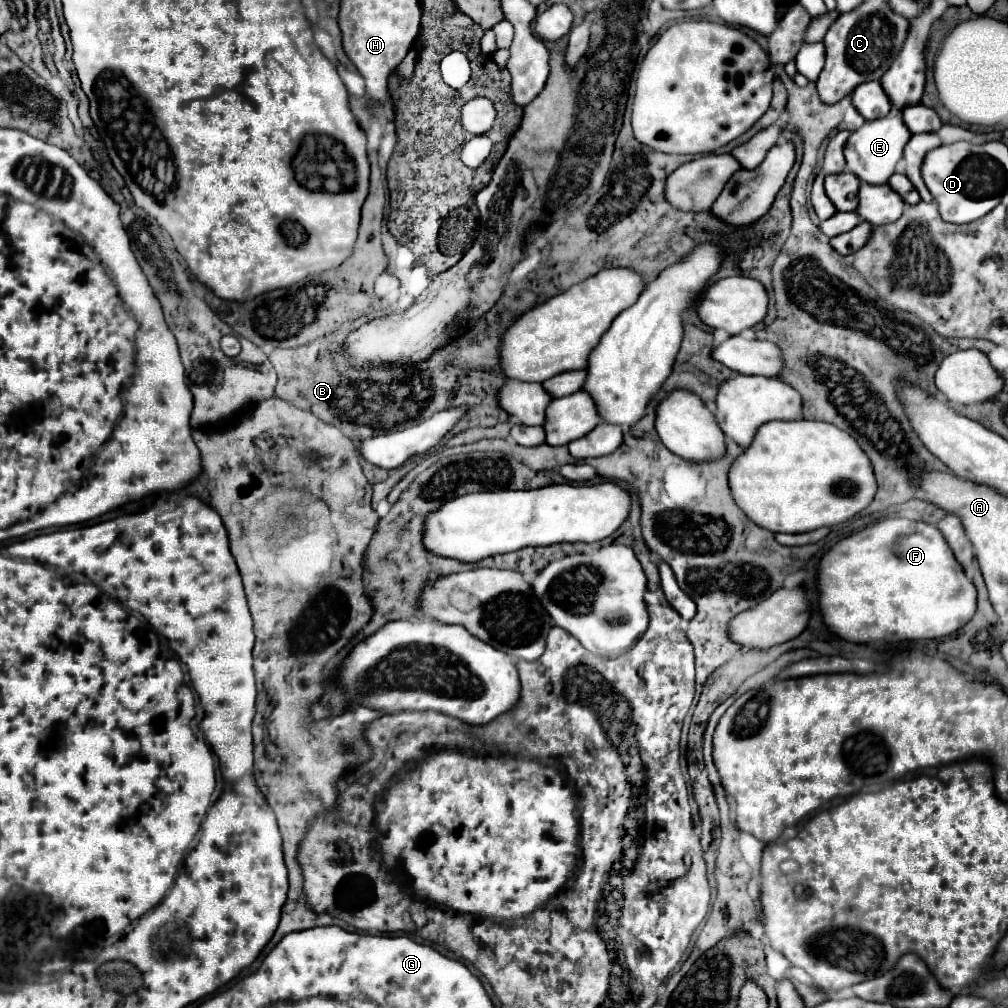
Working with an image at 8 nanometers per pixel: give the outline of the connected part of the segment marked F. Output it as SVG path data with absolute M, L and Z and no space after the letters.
M902 518L880 520L838 540L818 560L816 588L824 626L854 644L948 636L976 612L976 588L956 566L940 530Z

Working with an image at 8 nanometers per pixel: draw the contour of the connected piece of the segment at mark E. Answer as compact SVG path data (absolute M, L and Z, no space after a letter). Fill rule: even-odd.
M890 112L884 118L864 122L862 128L850 134L844 156L846 156L846 166L850 172L854 172L862 182L868 184L886 184L888 178L894 174L898 160L902 158L904 146L910 140L912 132L906 128L906 124L900 118L900 112Z

